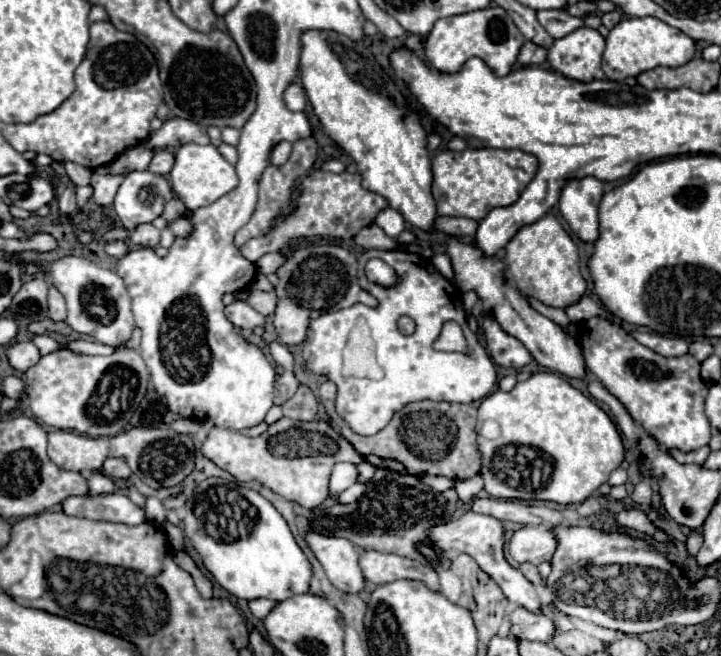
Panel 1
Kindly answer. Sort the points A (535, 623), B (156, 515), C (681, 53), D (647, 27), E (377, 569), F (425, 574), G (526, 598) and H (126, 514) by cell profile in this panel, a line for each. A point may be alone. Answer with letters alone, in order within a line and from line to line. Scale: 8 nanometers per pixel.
A
B
C D
E F
G
H

